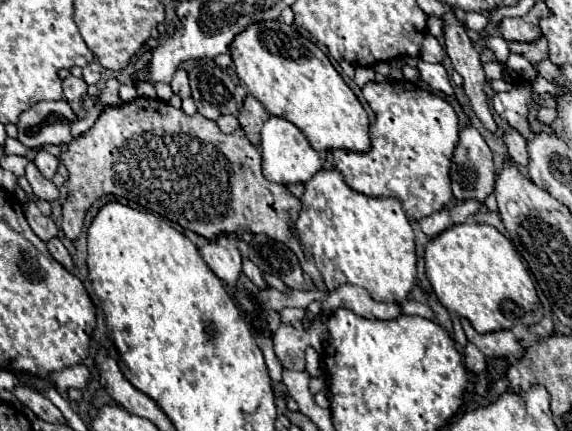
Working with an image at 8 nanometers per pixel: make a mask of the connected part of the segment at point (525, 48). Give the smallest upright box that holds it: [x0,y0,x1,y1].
[509,37,547,65]

